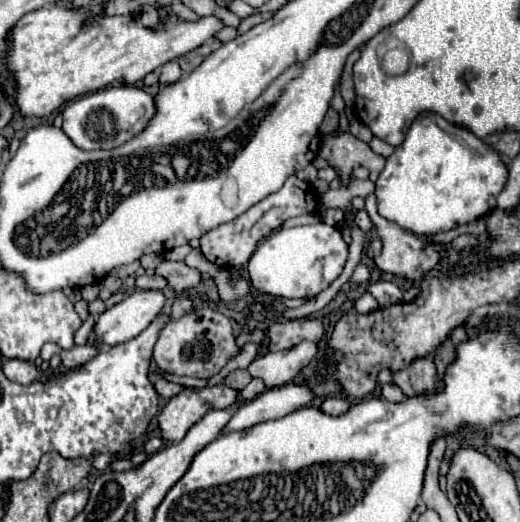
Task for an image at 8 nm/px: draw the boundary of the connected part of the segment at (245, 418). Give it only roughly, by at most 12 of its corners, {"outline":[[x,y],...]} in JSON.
{"outline":[[308,381],[266,389],[224,433],[280,419],[314,399]]}

